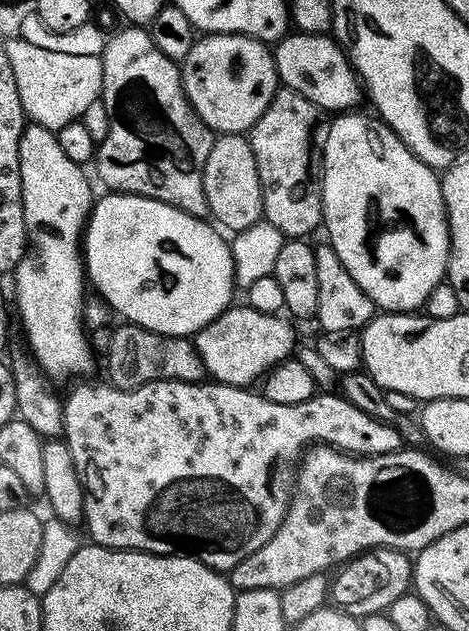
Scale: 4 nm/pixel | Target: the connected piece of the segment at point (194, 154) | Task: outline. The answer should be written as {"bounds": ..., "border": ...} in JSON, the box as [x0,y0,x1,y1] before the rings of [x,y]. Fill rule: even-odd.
{"bounds":[93,28,216,219],"border":[[[126,28],[119,30],[107,42],[107,47],[101,50],[103,60],[103,92],[101,101],[109,116],[109,132],[103,142],[98,143],[97,153],[93,159],[93,167],[99,173],[106,189],[121,194],[140,194],[153,200],[161,200],[170,206],[181,208],[181,212],[189,212],[189,216],[206,219],[210,215],[209,200],[205,200],[205,160],[209,160],[209,148],[213,148],[216,135],[201,120],[201,116],[191,107],[187,93],[183,90],[183,76],[180,63],[169,60],[165,52],[157,52],[157,44],[153,44],[150,33],[143,28]]]}

